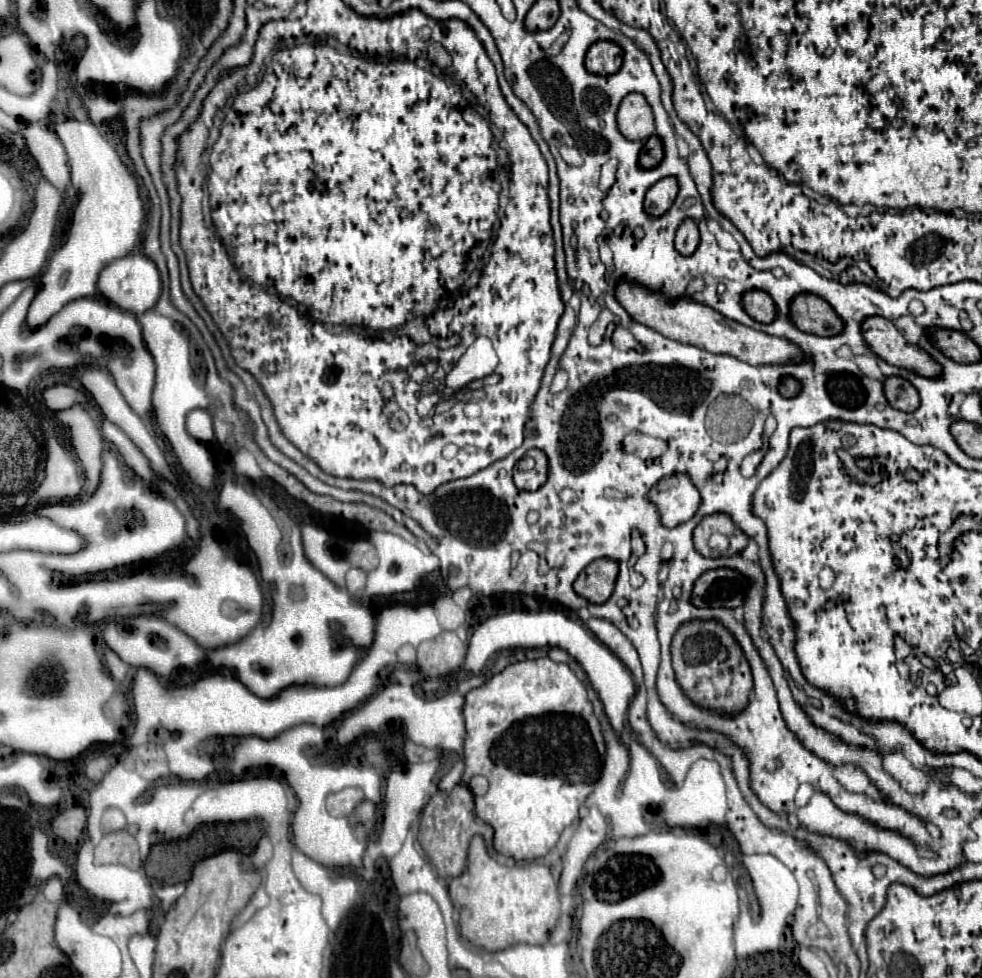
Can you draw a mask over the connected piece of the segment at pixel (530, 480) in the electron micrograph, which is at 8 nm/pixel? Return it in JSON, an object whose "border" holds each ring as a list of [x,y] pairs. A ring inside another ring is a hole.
{"border":[[[532,448],[526,454],[534,458],[534,468],[528,472],[514,468],[514,484],[518,490],[538,490],[548,478],[548,458],[538,448]]]}

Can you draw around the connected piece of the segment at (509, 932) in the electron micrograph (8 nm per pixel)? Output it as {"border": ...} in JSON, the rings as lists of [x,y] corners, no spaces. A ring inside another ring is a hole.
{"border":[[[474,836],[468,866],[448,886],[454,908],[460,912],[460,932],[476,948],[498,952],[512,944],[546,944],[560,916],[558,882],[546,866],[502,866],[488,856],[482,836]]]}

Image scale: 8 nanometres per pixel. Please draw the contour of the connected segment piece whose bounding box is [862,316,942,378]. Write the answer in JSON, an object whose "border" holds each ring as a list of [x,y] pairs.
{"border":[[[880,316],[866,318],[862,332],[868,346],[888,364],[906,368],[924,378],[938,378],[942,374],[942,366],[918,344],[910,344],[890,320]]]}

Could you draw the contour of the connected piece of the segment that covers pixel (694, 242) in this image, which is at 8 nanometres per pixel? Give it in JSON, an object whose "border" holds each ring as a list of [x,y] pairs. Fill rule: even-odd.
{"border":[[[684,220],[682,226],[678,228],[676,232],[676,250],[682,254],[682,256],[690,256],[694,254],[694,250],[698,248],[698,242],[700,242],[700,234],[698,234],[698,226],[694,224],[694,220]]]}

